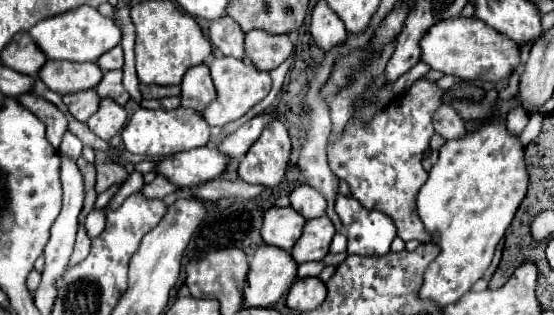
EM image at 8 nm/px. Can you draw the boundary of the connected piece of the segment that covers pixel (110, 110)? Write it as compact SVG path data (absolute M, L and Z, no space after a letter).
M103 99L99 111L91 115L87 121L89 129L103 141L111 141L125 127L125 123L127 111L121 105L113 103L113 99Z

